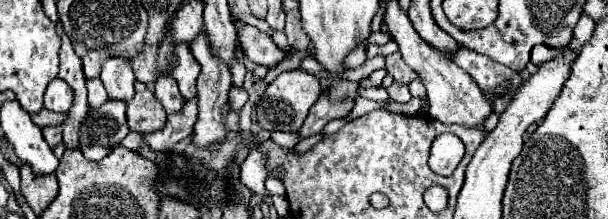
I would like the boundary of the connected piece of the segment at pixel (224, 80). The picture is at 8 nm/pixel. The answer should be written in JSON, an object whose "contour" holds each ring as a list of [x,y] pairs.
{"contour":[[[200,33],[192,43],[190,43],[190,49],[196,57],[196,61],[200,63],[202,71],[200,71],[200,77],[198,77],[198,121],[194,125],[194,135],[192,135],[192,143],[200,149],[204,147],[216,147],[220,145],[224,139],[226,139],[226,133],[228,131],[238,131],[240,125],[240,119],[238,119],[238,111],[232,109],[232,113],[228,115],[222,115],[220,113],[220,105],[228,103],[228,89],[232,87],[230,85],[230,73],[228,73],[228,67],[214,55],[212,51],[212,45],[208,43],[208,37],[206,33]]]}

